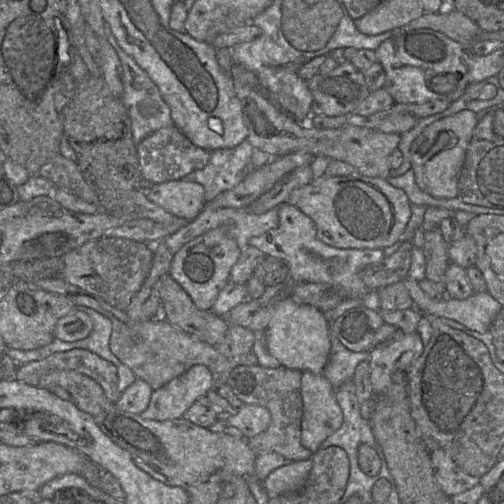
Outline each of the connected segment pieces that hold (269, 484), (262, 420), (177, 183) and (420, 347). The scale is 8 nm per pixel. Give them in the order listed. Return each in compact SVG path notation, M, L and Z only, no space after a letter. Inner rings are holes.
M312 458L295 461L272 471L262 482L269 498L301 491L312 469Z
M243 404L237 413L227 419L229 425L238 428L248 440L264 432L271 423L270 412L262 406Z
M183 179L154 184L146 197L171 215L187 221L194 220L206 204L203 186Z
M416 331L414 333L405 333L401 338L390 342L385 343L384 345L375 345L369 352L369 366L370 366L370 382L372 387L372 392L375 398L385 393L388 387L391 384L392 375L394 372L401 370L407 372L408 379L408 370L414 360L420 356L424 350L424 345L422 343L419 333Z

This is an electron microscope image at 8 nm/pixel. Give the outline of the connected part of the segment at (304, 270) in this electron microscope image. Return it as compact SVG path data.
M287 203L278 206L278 220L276 228L252 237L248 245L257 248L263 255L283 260L294 284L332 284L344 289L346 298L358 300L369 292L360 272L370 264L381 262L384 258L383 249L341 249L329 246L316 237L314 222L298 208Z

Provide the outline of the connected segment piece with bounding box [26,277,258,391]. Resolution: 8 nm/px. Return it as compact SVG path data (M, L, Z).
M59 277L26 283L64 296L70 299L76 306L90 308L108 318L112 323L112 334L110 337L111 352L118 358L121 364L128 366L133 371L137 379L147 382L153 391L182 375L194 365L204 365L210 370L212 386L216 390L227 384L229 375L234 368L238 366L255 366L258 364L257 356L252 351L233 358L227 358L218 353L215 347L196 336L174 327L161 317L134 323L128 318L126 312L110 306L103 300L88 294Z

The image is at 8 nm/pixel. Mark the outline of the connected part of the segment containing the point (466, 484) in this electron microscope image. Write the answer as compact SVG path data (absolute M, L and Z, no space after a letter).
M442 449L430 452L430 460L437 484L448 497L465 492L480 482L480 478L462 471Z

